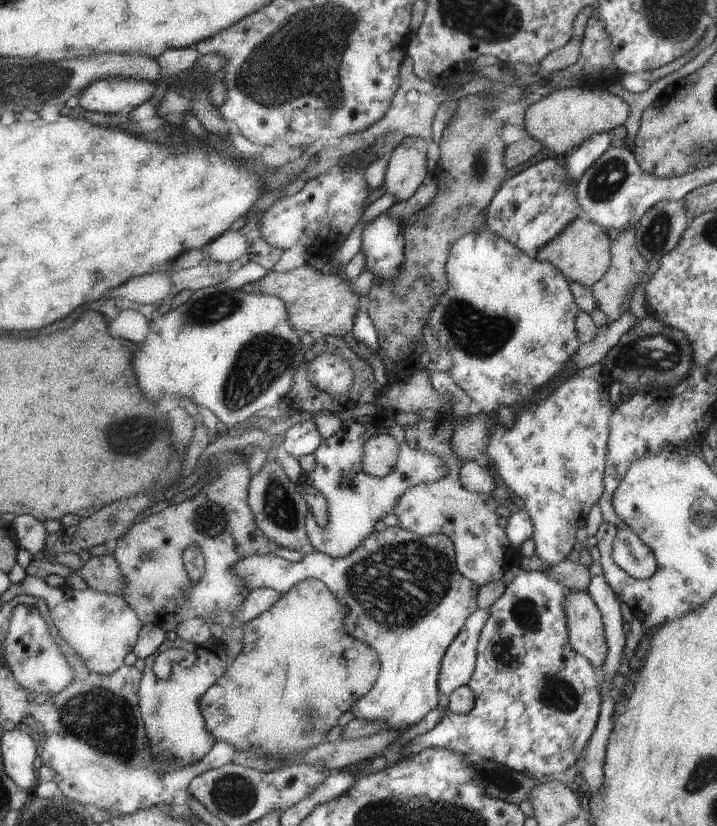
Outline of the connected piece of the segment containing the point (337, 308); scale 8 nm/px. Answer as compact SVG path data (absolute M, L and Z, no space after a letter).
M305 263L282 273L269 270L259 280L244 284L239 289L246 293L279 297L286 304L289 324L302 333L343 337L352 330L352 322L358 310L358 296L351 290L350 285L348 280L337 274L322 274Z

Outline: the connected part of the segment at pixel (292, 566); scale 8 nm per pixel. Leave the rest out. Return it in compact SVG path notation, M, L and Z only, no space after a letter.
M399 526L386 527L383 532L373 531L355 551L342 557L333 558L313 551L292 563L275 555L253 555L239 560L232 572L244 581L249 591L254 588L271 588L281 595L291 590L300 578L321 581L336 600L348 608L348 614L343 620L348 635L368 644L380 659L380 675L375 684L367 695L352 704L350 711L355 718L385 719L387 729L399 732L402 732L400 724L413 726L437 704L440 660L467 618L476 610L476 592L479 590L479 586L467 580L456 567L455 545L450 537L444 534L424 537Z

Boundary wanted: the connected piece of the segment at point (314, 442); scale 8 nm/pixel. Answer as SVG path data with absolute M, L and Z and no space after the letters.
M303 421L291 425L284 432L281 448L298 459L300 456L313 453L321 442L320 434L311 421Z

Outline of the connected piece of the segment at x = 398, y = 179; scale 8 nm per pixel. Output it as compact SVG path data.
M405 137L395 148L386 151L389 159L384 173L382 187L391 193L397 201L408 199L420 187L427 174L425 168L425 151L418 151L414 145L415 137Z

